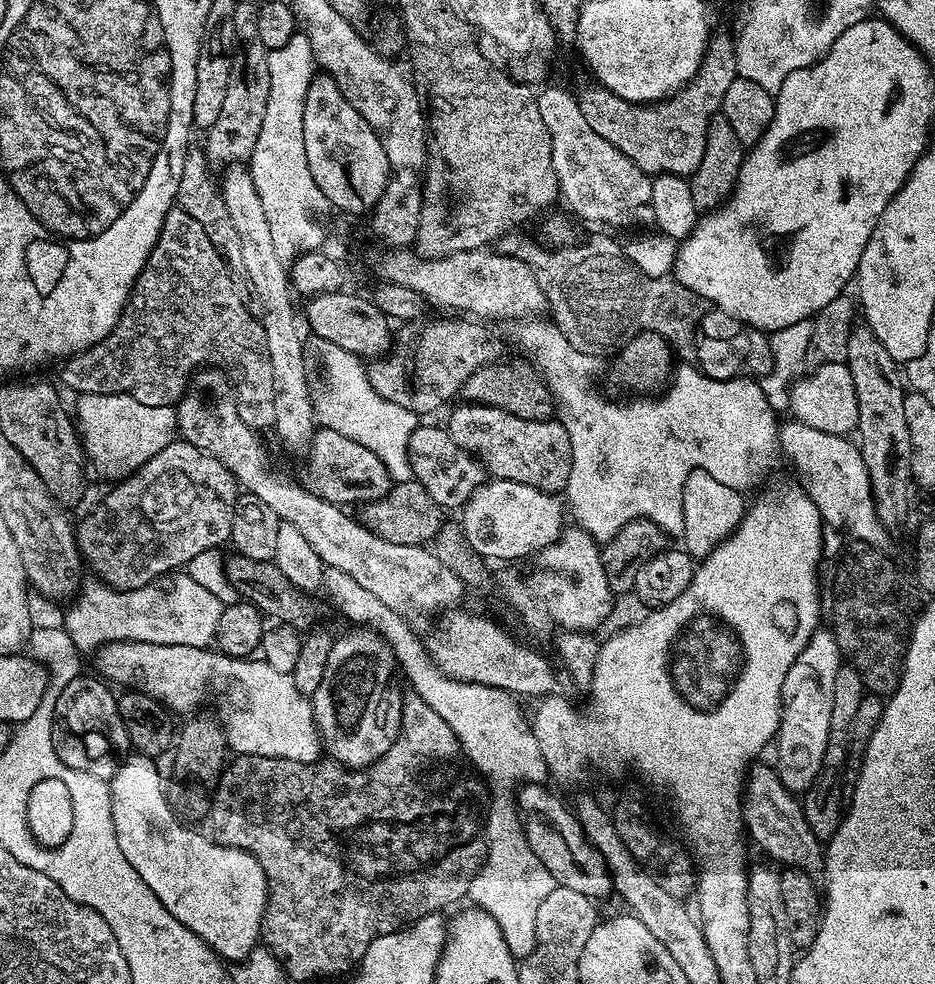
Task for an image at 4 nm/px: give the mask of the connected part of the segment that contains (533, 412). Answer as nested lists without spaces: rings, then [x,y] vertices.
[[[527,359],[507,360],[474,370],[474,374],[470,374],[470,378],[466,378],[466,382],[460,385],[459,399],[470,404],[489,404],[492,408],[506,410],[527,420],[553,419],[554,397],[548,385],[544,383],[544,377]]]

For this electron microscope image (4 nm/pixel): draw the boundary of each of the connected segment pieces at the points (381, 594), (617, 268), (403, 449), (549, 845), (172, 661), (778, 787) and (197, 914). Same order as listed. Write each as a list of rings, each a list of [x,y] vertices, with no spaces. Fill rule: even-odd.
[[[186,394],[175,405],[176,427],[183,439],[189,440],[198,450],[218,458],[226,470],[232,472],[237,485],[245,493],[259,498],[278,514],[280,521],[298,526],[314,552],[324,565],[350,574],[370,594],[375,594],[390,610],[409,621],[416,622],[419,616],[432,616],[439,608],[451,609],[466,595],[464,583],[433,554],[431,547],[419,544],[386,542],[374,534],[355,515],[347,516],[339,504],[331,504],[318,498],[304,487],[303,483],[287,480],[272,469],[268,452],[260,445],[257,433],[238,414],[238,406],[231,395],[192,396]]]
[[[520,234],[503,237],[504,255],[516,256],[532,267],[540,283],[540,289],[544,292],[547,311],[549,313],[552,311],[551,321],[555,327],[562,330],[562,334],[566,334],[574,350],[582,350],[582,354],[607,358],[608,355],[611,357],[619,353],[628,341],[640,333],[653,332],[672,345],[673,353],[683,363],[691,364],[705,376],[719,380],[734,380],[745,371],[748,352],[751,350],[747,333],[738,328],[738,331],[732,334],[734,324],[727,314],[718,308],[713,308],[709,300],[694,294],[676,279],[668,276],[641,276],[638,269],[630,262],[630,258],[626,258],[624,245],[619,239],[616,241],[608,236],[592,236],[589,240],[574,245],[573,248],[560,246],[552,250],[556,252],[547,252],[546,249],[539,248],[534,241],[516,235]]]
[[[319,341],[317,343],[324,378],[330,392],[315,393],[313,404],[317,425],[332,430],[359,442],[378,454],[383,460],[393,483],[413,479],[412,464],[409,462],[409,440],[420,425],[419,413],[406,410],[392,402],[386,402],[370,384],[367,367],[363,359],[352,351],[343,350],[334,343]]]
[[[524,784],[520,790],[518,812],[522,817],[524,836],[546,870],[550,870],[557,885],[578,890],[578,894],[593,898],[611,897],[614,889],[612,875],[608,873],[608,863],[600,857],[600,851],[585,836],[573,809],[569,805],[567,808],[544,784]]]
[[[111,640],[97,648],[95,671],[105,681],[116,684],[128,684],[129,689],[143,690],[165,708],[173,713],[191,713],[208,695],[216,696],[216,704],[220,707],[218,719],[224,726],[228,739],[228,747],[233,753],[242,756],[265,756],[266,758],[290,758],[292,762],[315,764],[322,756],[320,731],[314,720],[314,710],[309,697],[294,686],[291,672],[274,670],[263,658],[241,658],[225,656],[211,647],[195,648],[194,646],[162,646],[150,642],[130,642],[129,640]]]
[[[753,763],[746,773],[742,789],[742,824],[747,835],[772,861],[780,866],[791,866],[801,872],[816,874],[823,869],[825,845],[810,830],[804,805],[793,793],[782,786],[775,767]]]
[[[132,754],[112,775],[112,813],[114,830],[118,834],[118,847],[126,854],[126,862],[138,870],[138,878],[162,902],[182,926],[186,926],[225,962],[245,960],[261,939],[260,927],[264,921],[264,908],[268,904],[268,879],[262,866],[246,850],[222,846],[211,835],[191,832],[189,825],[179,819],[168,803],[166,783],[156,769],[157,761],[151,756]]]

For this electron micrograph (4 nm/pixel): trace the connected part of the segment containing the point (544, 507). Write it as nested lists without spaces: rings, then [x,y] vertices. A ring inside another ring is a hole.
[[[494,478],[479,487],[464,504],[460,525],[470,546],[484,559],[516,560],[535,555],[557,540],[564,529],[562,510],[561,499],[553,493]]]

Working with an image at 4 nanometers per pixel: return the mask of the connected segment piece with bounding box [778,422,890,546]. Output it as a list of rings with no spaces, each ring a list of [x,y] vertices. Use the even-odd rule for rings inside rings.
[[[799,422],[781,423],[778,428],[778,448],[796,467],[799,483],[808,497],[818,506],[820,519],[832,530],[845,528],[852,540],[865,540],[868,544],[884,546],[890,536],[876,517],[875,499],[867,468],[863,464],[863,454],[848,436],[826,434]]]

